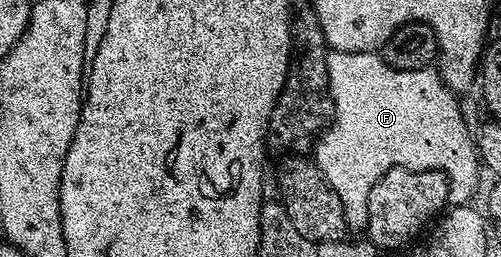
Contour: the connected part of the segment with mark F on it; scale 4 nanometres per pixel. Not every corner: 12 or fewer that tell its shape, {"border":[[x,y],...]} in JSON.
{"border":[[383,64],[336,92],[314,163],[349,229],[391,168],[441,172],[467,205],[482,165],[439,71]]}

